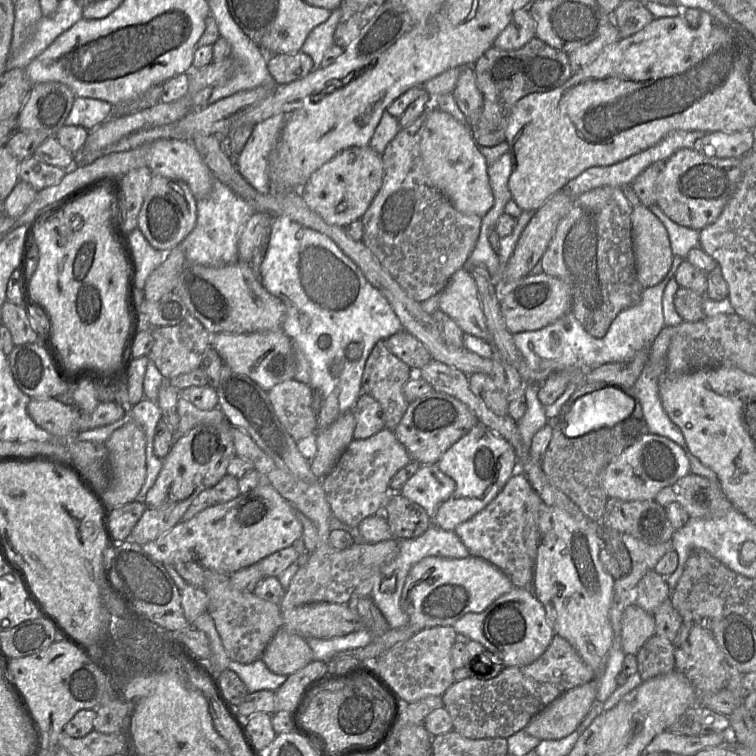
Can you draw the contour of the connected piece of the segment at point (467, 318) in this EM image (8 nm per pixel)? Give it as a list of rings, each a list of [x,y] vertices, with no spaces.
[[[467,268],[458,269],[440,292],[439,309],[451,317],[464,333],[491,343],[477,285]]]

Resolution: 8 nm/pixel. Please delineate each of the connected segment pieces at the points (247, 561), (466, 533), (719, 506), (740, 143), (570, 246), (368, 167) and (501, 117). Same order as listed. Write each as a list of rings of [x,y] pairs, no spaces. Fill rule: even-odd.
[[[256,486],[248,493],[236,498],[216,503],[191,520],[179,522],[156,540],[142,545],[144,551],[163,564],[176,565],[179,562],[197,562],[204,569],[230,575],[256,564],[261,559],[283,548],[292,546],[302,536],[303,526],[296,516],[296,509],[283,498],[273,486]]]
[[[517,469],[483,510],[454,529],[470,556],[481,558],[497,567],[517,588],[529,588],[533,583],[534,560],[527,552],[523,534],[531,491],[534,489],[527,477]]]
[[[692,473],[660,490],[655,501],[664,508],[670,503],[678,503],[687,512],[689,517],[695,518],[714,516],[715,512],[727,512],[733,508],[730,501],[722,493],[718,483],[711,482]]]
[[[753,130],[707,132],[693,149],[709,158],[734,158],[746,153],[754,143]]]
[[[604,186],[588,190],[575,197],[571,210],[560,220],[540,263],[543,272],[567,284],[571,291],[574,316],[584,329],[602,337],[622,310],[638,304],[645,289],[638,280],[631,213],[633,207],[619,187]]]
[[[369,145],[351,147],[316,170],[299,192],[307,206],[325,222],[346,227],[362,218],[382,186],[382,157]]]
[[[536,37],[517,50],[491,47],[475,61],[472,69],[483,95],[483,106],[478,119],[469,124],[479,147],[493,147],[506,140],[509,115],[518,100],[531,93],[559,87],[573,75],[568,53],[555,49]]]

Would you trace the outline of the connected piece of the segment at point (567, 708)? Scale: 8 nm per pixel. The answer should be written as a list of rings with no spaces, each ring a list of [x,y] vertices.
[[[594,682],[568,690],[536,714],[524,728],[542,740],[559,740],[575,732],[596,701]]]

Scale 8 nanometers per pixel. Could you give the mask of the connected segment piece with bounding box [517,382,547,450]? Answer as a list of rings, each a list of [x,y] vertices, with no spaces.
[[[533,382],[524,385],[526,395],[526,412],[517,422],[522,442],[527,450],[530,449],[534,435],[546,425],[545,406],[538,399],[541,384]]]

